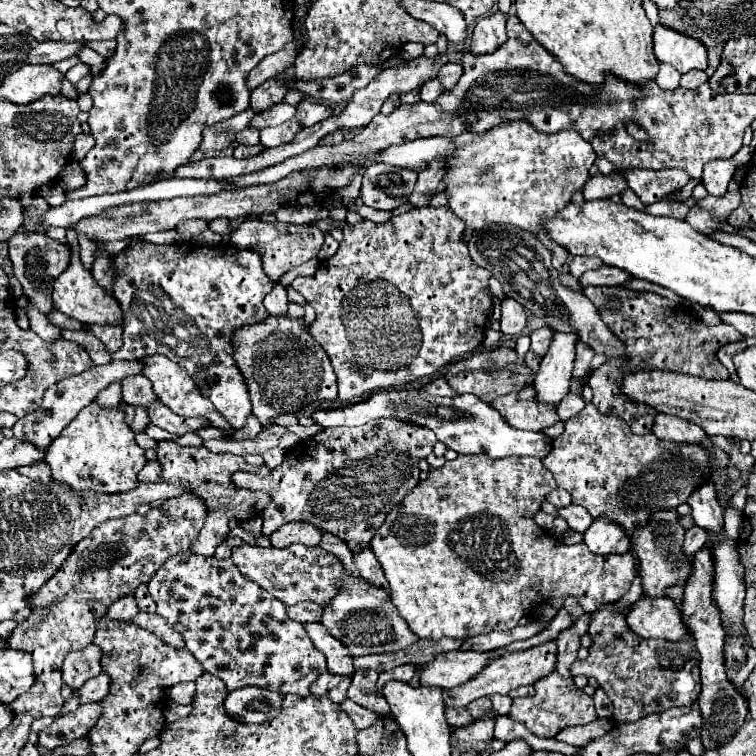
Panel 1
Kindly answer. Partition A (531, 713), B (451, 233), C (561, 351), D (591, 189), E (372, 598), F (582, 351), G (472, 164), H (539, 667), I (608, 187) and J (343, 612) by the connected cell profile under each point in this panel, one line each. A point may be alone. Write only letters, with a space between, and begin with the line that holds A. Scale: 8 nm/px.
A
B
C
D I
E J
F
G
H

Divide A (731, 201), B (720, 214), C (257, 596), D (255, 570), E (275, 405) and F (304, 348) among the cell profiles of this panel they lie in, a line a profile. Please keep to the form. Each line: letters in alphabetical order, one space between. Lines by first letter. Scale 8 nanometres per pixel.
A B
C
D
E F

